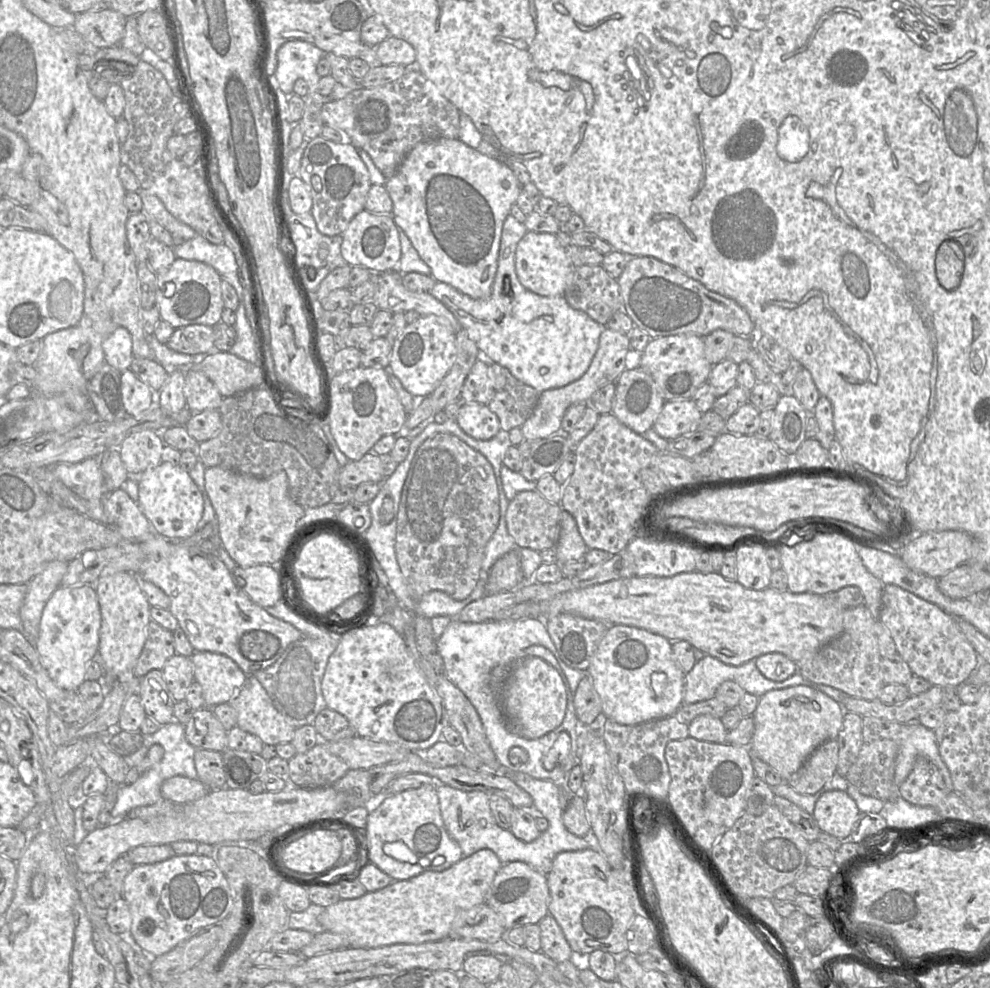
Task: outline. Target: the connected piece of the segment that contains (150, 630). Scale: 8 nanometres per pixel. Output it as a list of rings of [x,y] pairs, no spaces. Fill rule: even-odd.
[[[150,620],[147,628],[147,638],[132,669],[132,675],[142,678],[151,670],[162,670],[167,660],[175,654],[173,633]]]

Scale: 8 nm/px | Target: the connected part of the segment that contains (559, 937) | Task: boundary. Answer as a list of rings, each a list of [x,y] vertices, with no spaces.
[[[546,915],[539,923],[541,952],[550,959],[564,962],[570,959],[572,949],[553,916]]]

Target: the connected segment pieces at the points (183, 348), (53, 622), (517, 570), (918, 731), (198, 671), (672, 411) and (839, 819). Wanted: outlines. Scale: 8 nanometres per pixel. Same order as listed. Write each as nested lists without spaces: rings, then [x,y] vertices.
[[[192,324],[176,328],[166,345],[182,354],[208,354],[214,350],[213,327]]]
[[[60,585],[44,606],[39,635],[34,641],[40,663],[54,683],[65,690],[77,691],[85,679],[87,664],[98,658],[101,612],[95,586]]]
[[[513,548],[500,557],[488,571],[485,595],[493,595],[512,590],[524,579],[520,549]]]
[[[918,722],[902,724],[894,772],[897,786],[907,778],[917,757],[929,759],[939,770],[947,789],[953,790],[951,775],[940,756],[934,731]]]
[[[194,651],[194,681],[202,688],[204,708],[229,703],[244,685],[247,675],[229,657],[208,651]]]
[[[692,400],[665,401],[657,416],[653,429],[666,440],[699,431],[702,412]]]
[[[846,791],[823,793],[815,803],[813,818],[821,832],[848,840],[860,811]]]

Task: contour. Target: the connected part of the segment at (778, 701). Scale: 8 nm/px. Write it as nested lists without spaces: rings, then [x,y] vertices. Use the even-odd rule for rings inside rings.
[[[812,687],[771,690],[759,698],[752,715],[754,734],[749,750],[787,781],[821,744],[837,739],[844,713],[840,703]]]

